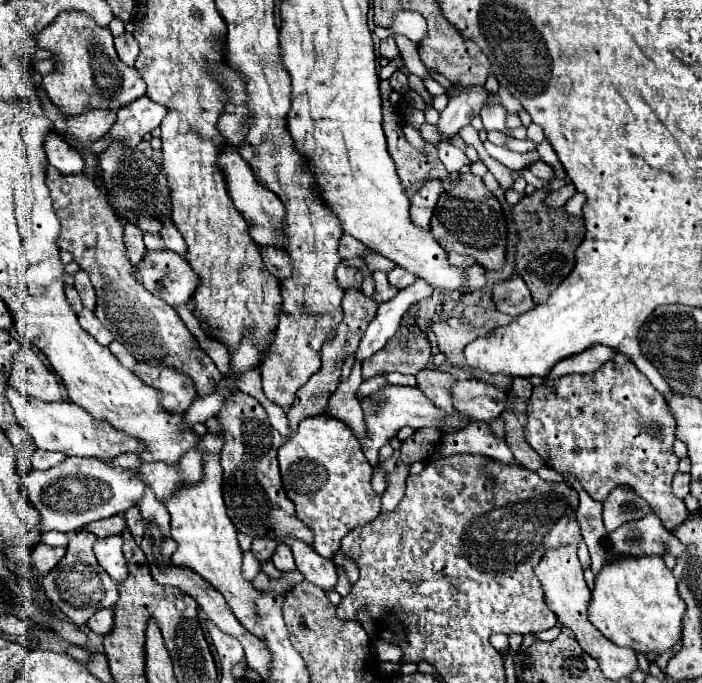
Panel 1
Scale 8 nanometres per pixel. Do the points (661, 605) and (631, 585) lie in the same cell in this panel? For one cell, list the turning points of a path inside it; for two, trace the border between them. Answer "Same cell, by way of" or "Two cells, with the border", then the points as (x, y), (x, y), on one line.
Same cell, by way of (663, 604)

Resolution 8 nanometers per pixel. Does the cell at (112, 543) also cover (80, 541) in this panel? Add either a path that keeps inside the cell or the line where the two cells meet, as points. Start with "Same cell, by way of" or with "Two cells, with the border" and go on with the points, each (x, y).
Two cells, with the border (98, 539), (94, 545), (95, 556), (98, 558), (99, 564), (107, 571), (107, 574), (110, 574), (111, 578), (114, 578), (118, 584)

